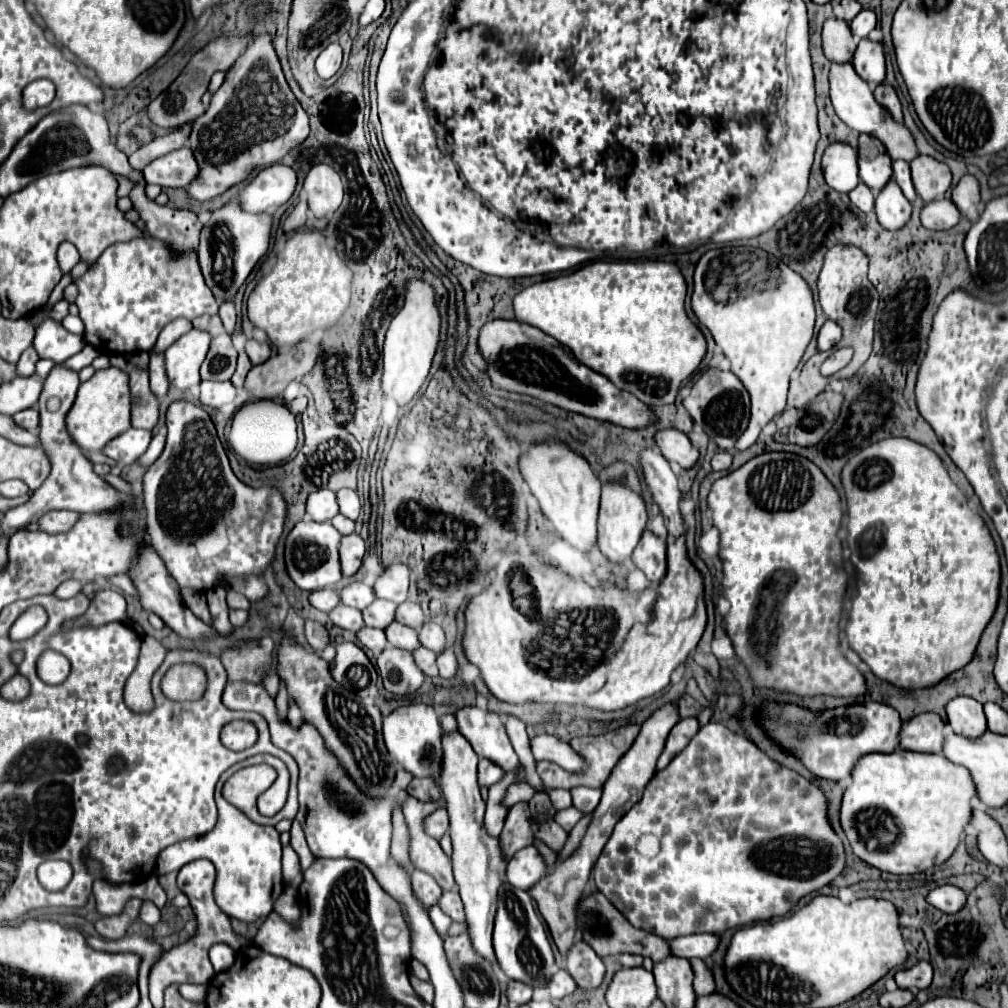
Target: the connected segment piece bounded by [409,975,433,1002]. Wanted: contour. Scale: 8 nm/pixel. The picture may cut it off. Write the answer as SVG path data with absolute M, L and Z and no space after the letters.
M410 975L410 983L413 984L413 988L419 992L419 996L425 1000L425 1002L431 1002L433 1000L433 986L429 982L421 982L419 978Z

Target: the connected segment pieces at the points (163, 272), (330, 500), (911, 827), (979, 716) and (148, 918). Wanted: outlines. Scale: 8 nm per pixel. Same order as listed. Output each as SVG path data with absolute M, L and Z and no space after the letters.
M141 236L133 238L129 242L117 242L109 246L97 262L75 280L79 294L77 294L77 308L79 316L85 324L85 334L83 340L91 344L97 352L101 354L121 354L121 356L131 356L139 352L149 352L159 336L159 332L173 320L187 318L193 320L203 314L217 314L219 304L205 286L201 266L197 260L195 250L185 250L185 252L173 252L163 240L157 240L153 236Z
M317 490L307 500L307 514L315 522L329 522L335 514L339 514L337 496L331 490Z
M895 750L889 754L865 754L851 770L851 784L843 792L841 828L851 850L863 862L891 874L915 874L945 862L963 840L965 824L971 814L973 782L963 766L953 766L941 754L921 754Z
M957 696L951 702L947 702L945 712L947 712L947 720L953 732L961 736L973 738L973 736L981 736L987 730L983 706L973 698Z
M143 902L139 918L141 918L145 924L149 924L149 926L155 926L155 924L159 924L159 920L161 920L161 912L159 912L159 910L157 910L153 904L149 904L149 902Z

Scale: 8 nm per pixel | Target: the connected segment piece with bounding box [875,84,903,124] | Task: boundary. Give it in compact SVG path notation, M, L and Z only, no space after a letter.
M885 84L877 86L877 88L875 88L875 100L893 116L895 122L903 124L901 102L899 102L899 98L897 98L897 94L895 94L895 90L893 90L891 86L885 86Z

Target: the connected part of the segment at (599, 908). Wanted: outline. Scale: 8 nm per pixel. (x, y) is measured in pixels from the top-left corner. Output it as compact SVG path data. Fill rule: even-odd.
M589 892L585 894L579 904L577 904L577 916L579 916L579 930L583 932L583 940L597 952L597 956L615 956L615 954L639 954L639 956L649 956L653 962L663 960L669 956L669 946L667 940L661 936L649 934L641 928L631 926L631 922L601 894L601 892Z

